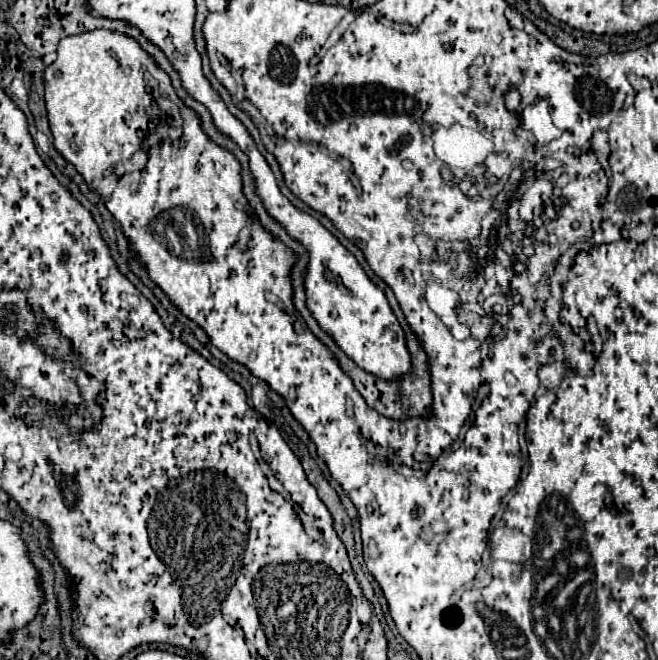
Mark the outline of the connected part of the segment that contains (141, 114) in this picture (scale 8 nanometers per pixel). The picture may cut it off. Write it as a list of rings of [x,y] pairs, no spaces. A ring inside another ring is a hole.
[[[96,29],[74,37],[64,37],[60,41],[58,57],[50,67],[46,67],[44,73],[44,85],[46,85],[44,97],[48,101],[48,121],[54,135],[54,147],[62,153],[66,161],[70,161],[78,169],[78,173],[84,175],[86,181],[104,179],[106,175],[110,175],[118,167],[118,163],[128,161],[146,139],[152,127],[152,121],[146,117],[146,111],[154,103],[154,95],[146,87],[146,77],[144,77],[148,71],[156,79],[158,75],[166,75],[160,67],[156,67],[150,61],[150,55],[146,51],[140,51],[138,41],[130,35],[108,31],[108,29]],[[94,101],[102,101],[100,121],[98,121],[100,127],[96,133],[94,133]]]

